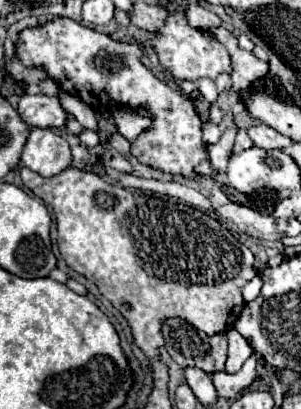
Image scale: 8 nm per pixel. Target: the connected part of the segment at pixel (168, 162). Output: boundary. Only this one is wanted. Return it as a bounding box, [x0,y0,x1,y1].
[16,18,206,176]

